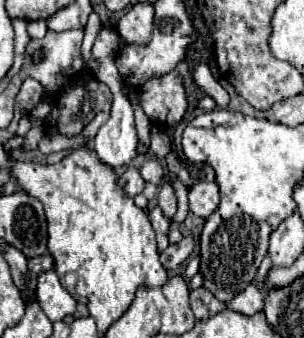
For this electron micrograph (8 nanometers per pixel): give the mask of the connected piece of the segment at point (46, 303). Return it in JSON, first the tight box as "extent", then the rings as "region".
{"extent":[35,270,77,322],"region":[[[53,270],[39,274],[35,296],[37,296],[41,310],[47,314],[47,318],[51,322],[63,320],[65,316],[73,314],[75,306],[77,306],[75,298],[59,284],[59,278]]]}

